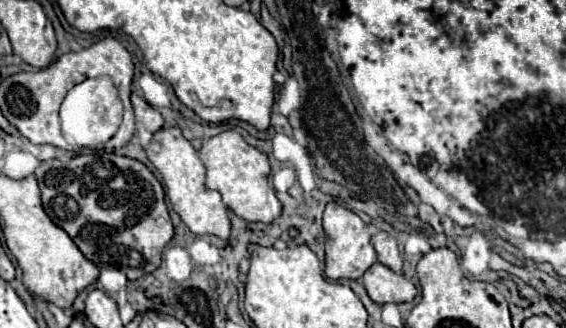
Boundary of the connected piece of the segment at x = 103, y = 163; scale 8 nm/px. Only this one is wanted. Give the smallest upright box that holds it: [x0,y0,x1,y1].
[36,151,174,281]

